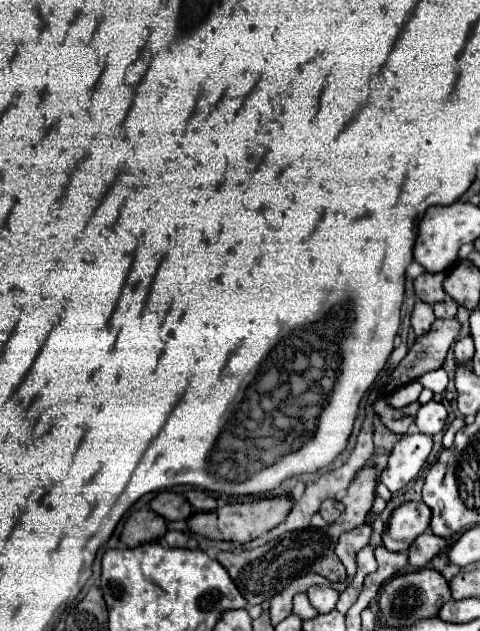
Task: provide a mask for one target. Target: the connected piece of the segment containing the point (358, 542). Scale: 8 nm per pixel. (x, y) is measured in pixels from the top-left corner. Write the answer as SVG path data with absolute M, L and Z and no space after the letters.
M361 525L361 527L353 529L353 531L343 533L343 535L341 535L341 539L339 539L339 545L341 545L341 547L345 545L345 549L343 549L343 551L345 551L345 561L343 561L343 563L345 563L347 579L349 579L349 581L355 577L355 571L357 571L355 555L357 555L357 551L359 551L359 549L363 549L363 547L367 547L367 545L369 545L371 533L373 533L371 525Z

